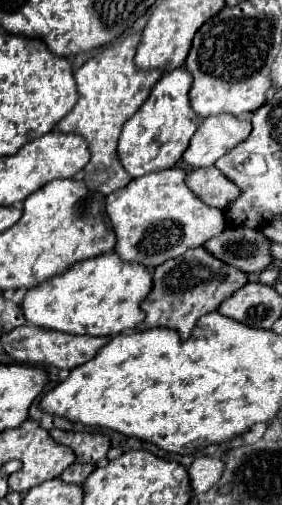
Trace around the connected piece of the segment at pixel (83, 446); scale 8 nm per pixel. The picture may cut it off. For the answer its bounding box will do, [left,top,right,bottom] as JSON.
[51,430,111,462]

